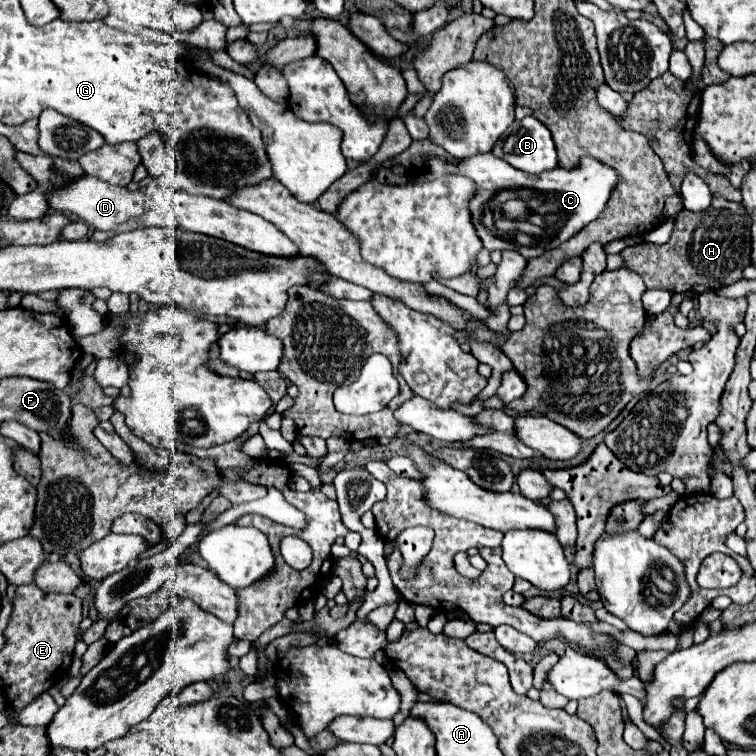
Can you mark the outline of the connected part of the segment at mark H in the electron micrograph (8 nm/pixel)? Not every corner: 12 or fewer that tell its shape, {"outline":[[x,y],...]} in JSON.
{"outline":[[676,216],[668,244],[624,248],[646,288],[728,286],[750,266],[750,216]]}

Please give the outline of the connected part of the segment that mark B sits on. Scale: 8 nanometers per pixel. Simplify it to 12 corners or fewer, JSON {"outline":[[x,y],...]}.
{"outline":[[516,120],[492,154],[528,174],[558,168],[552,134]]}

